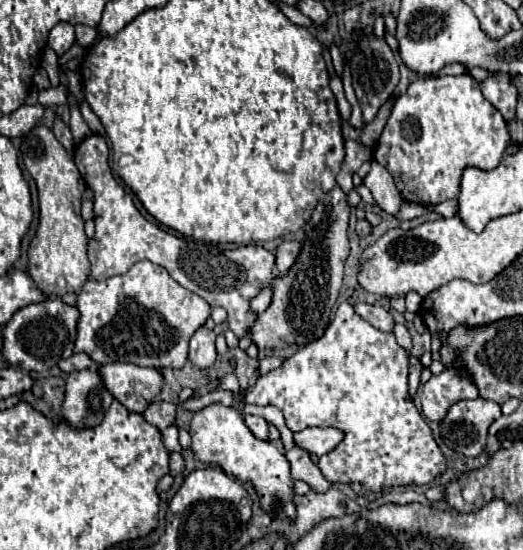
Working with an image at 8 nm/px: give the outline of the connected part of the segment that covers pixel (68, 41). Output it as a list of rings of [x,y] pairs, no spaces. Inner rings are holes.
[[[57,23],[51,33],[49,33],[49,47],[57,53],[63,55],[65,51],[69,51],[75,43],[75,27],[71,23]]]

